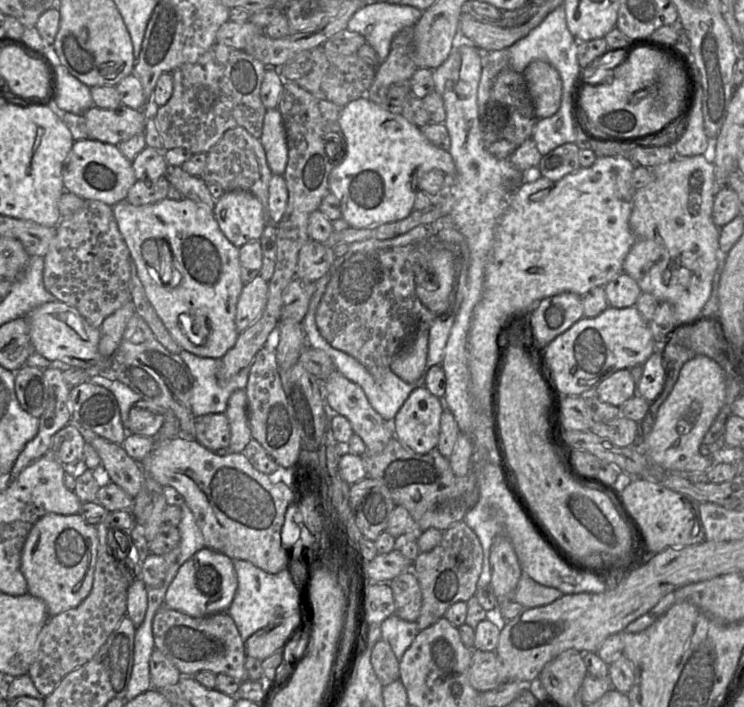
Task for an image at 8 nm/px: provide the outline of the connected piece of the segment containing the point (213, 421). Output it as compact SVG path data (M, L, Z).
M225 413L197 417L195 431L195 440L210 451L229 447L231 432Z

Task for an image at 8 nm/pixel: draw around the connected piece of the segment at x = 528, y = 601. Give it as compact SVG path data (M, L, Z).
M522 572L512 599L524 608L536 608L551 604L563 595L560 590L541 585Z

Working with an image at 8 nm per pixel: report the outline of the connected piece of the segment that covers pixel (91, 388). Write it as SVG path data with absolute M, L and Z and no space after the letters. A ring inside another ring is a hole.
M90 381L70 390L71 423L83 432L92 432L115 444L122 445L127 436L114 394Z

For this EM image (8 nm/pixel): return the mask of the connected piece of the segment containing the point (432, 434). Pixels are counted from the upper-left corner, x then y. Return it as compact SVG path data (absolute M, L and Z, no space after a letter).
M427 388L414 390L394 418L394 436L417 454L437 447L444 403Z

